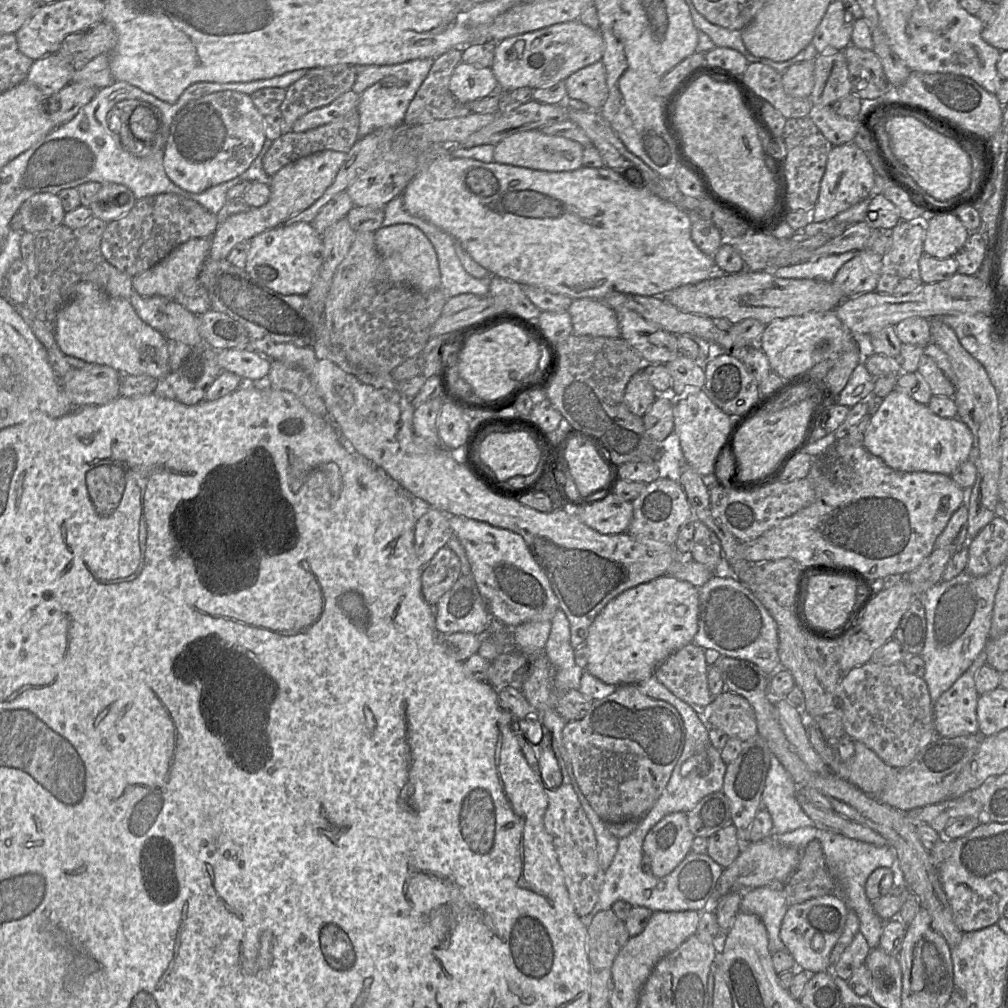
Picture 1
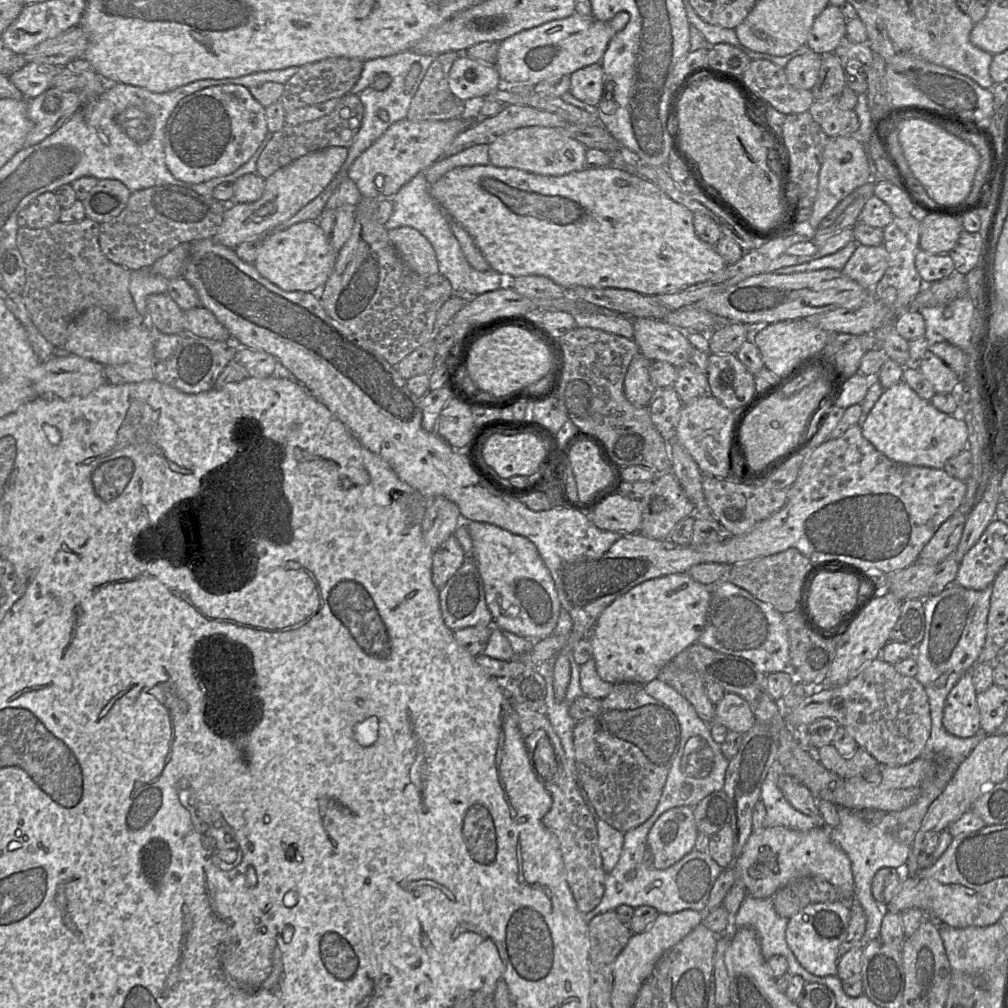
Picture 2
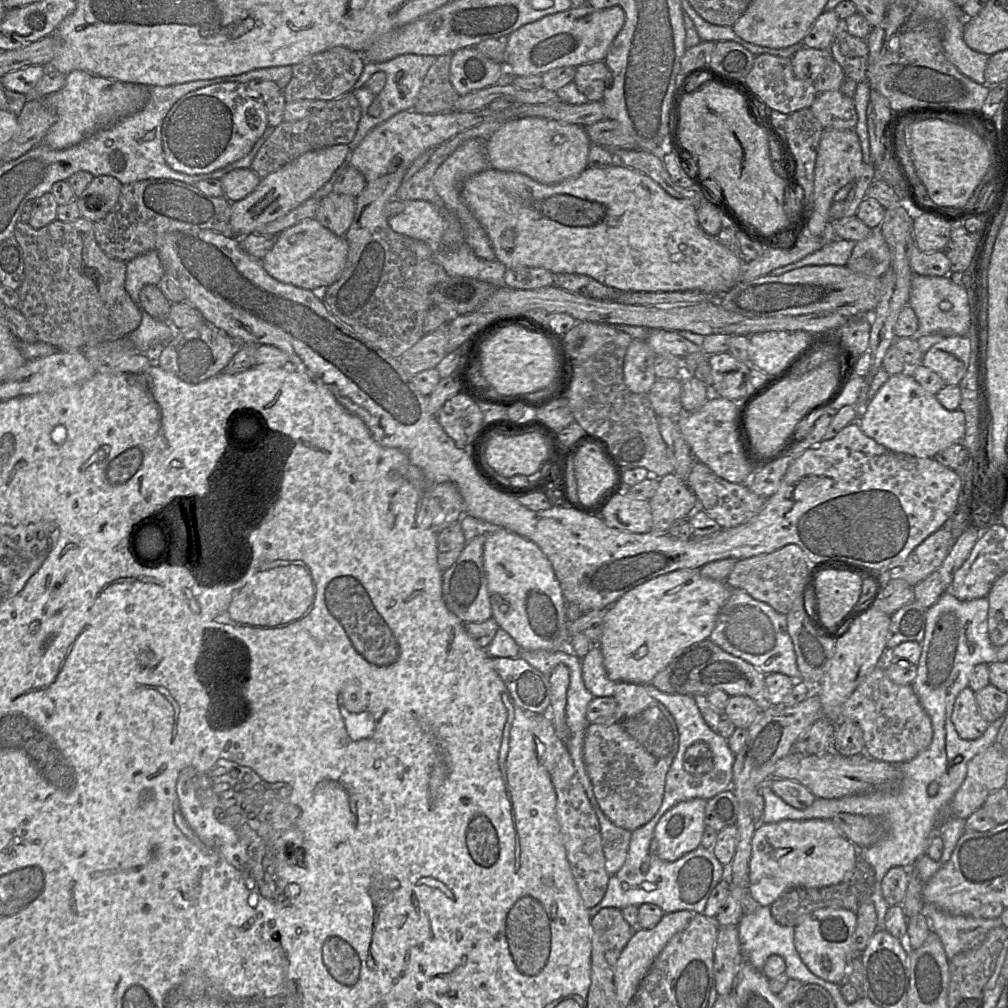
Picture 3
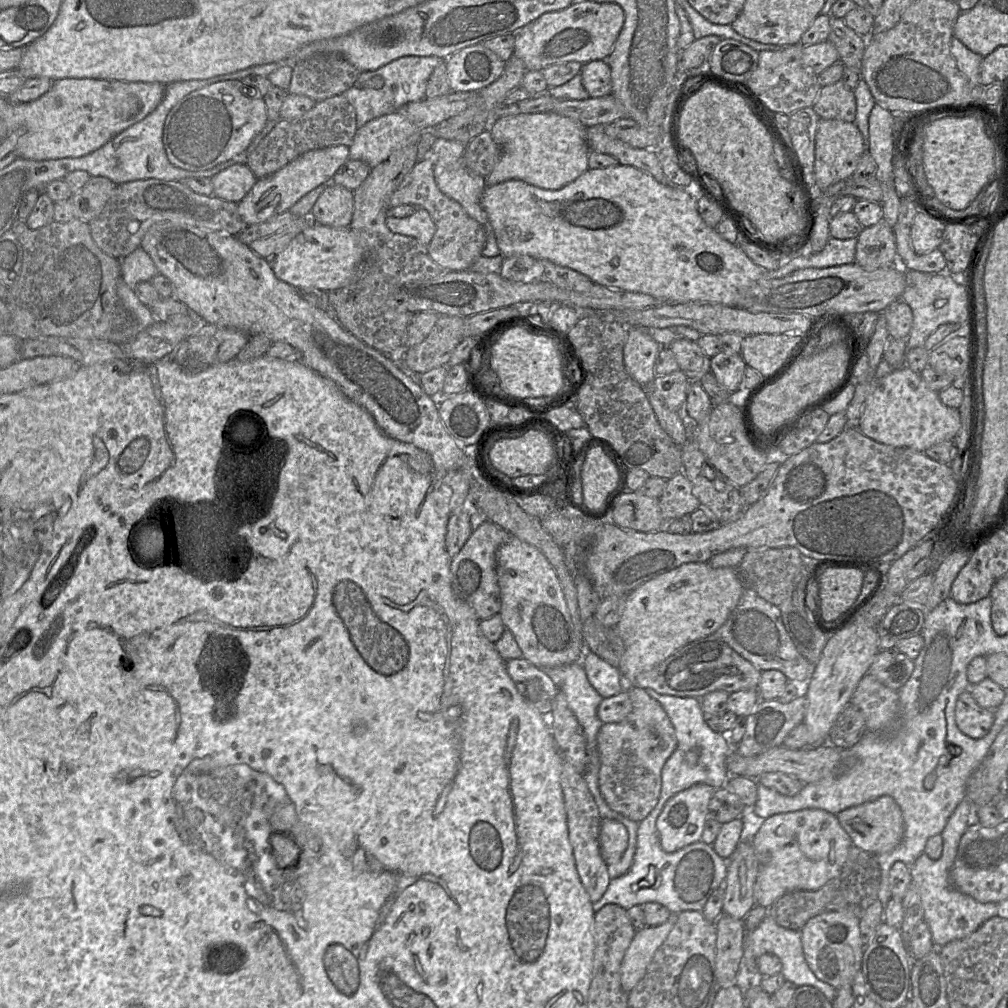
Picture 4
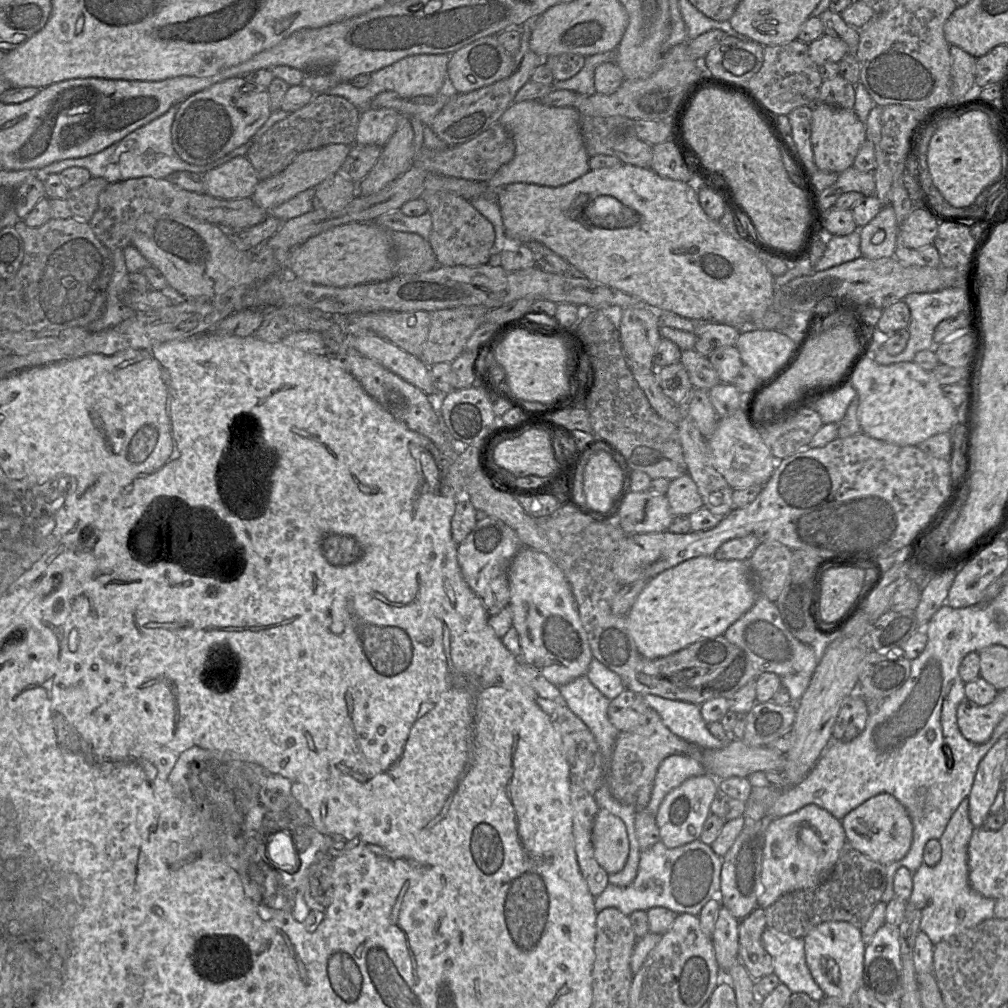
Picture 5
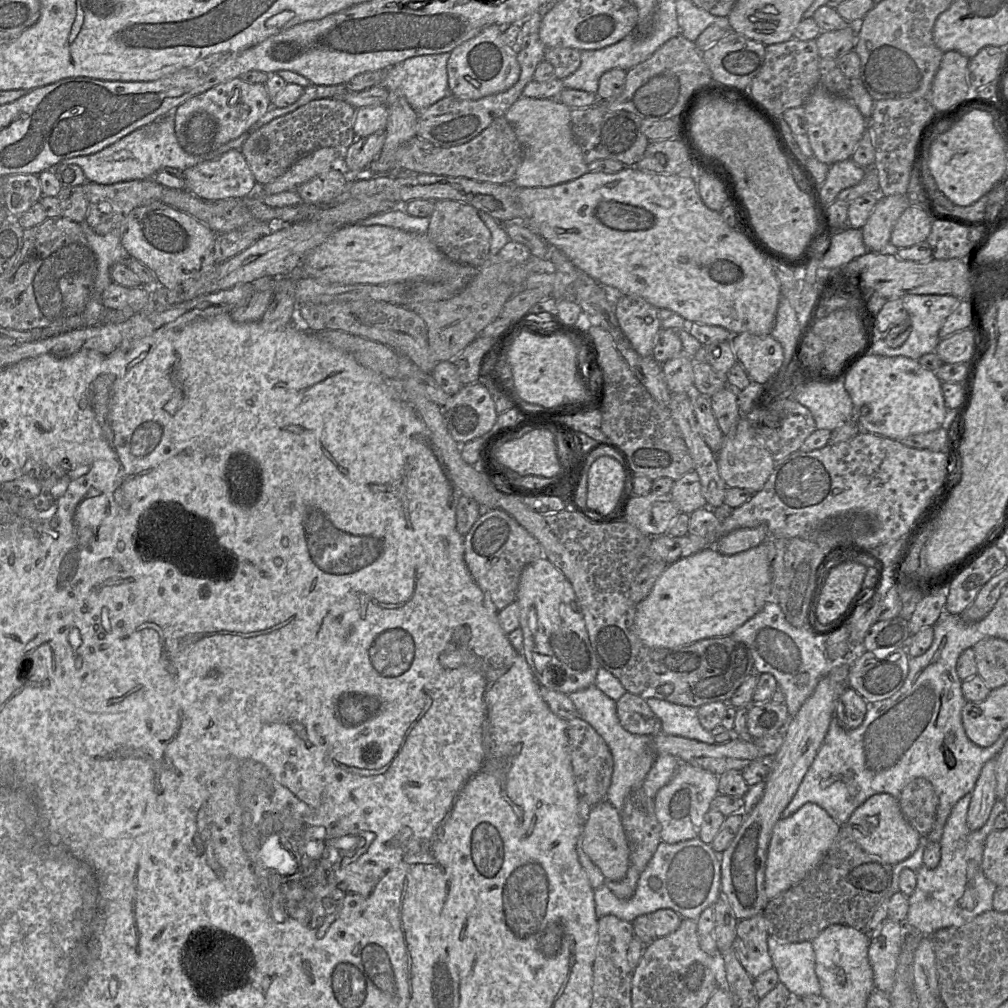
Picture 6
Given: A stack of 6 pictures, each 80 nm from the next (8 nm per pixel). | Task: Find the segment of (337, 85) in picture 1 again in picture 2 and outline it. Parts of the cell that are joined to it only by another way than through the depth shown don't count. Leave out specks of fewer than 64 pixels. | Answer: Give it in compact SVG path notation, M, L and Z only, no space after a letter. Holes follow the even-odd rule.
M331 57L298 67L297 73L284 84L280 102L286 113L295 109L341 98L350 93L360 78L364 61L356 58Z

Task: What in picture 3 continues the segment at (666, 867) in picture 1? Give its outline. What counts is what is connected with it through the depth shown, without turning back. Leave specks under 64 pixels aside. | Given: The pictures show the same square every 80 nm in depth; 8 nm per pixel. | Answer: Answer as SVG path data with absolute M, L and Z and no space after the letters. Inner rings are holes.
M702 798L683 801L663 814L653 834L661 860L674 862L700 846L706 803Z

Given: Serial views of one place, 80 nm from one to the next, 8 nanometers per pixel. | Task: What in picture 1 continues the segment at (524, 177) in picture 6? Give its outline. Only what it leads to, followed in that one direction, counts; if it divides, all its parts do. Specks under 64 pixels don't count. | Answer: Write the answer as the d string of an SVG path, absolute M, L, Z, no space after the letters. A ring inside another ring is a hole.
M538 130L516 133L495 145L494 162L533 170L561 172L577 170L582 165L584 147L564 137L545 135Z

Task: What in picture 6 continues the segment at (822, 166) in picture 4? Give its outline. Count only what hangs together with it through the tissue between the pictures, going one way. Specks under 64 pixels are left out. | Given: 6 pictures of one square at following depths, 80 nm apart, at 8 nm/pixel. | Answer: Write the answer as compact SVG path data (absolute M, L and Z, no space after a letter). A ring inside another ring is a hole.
M820 83L803 107L813 156L827 165L850 159L864 132L868 129L868 120L862 116L852 100L847 96L831 94Z

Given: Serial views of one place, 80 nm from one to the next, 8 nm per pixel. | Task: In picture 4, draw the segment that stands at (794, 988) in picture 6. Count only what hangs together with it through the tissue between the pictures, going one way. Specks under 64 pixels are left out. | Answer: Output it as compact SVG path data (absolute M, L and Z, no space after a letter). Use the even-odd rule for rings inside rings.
M768 915L753 931L745 932L743 943L743 956L740 961L740 976L759 977L757 971L757 959L763 954L776 955L781 963L781 974L788 982L794 983L797 987L812 986L819 989L832 1003L836 991L831 985L819 980L810 970L804 957L800 931L789 930L779 926L773 918Z

